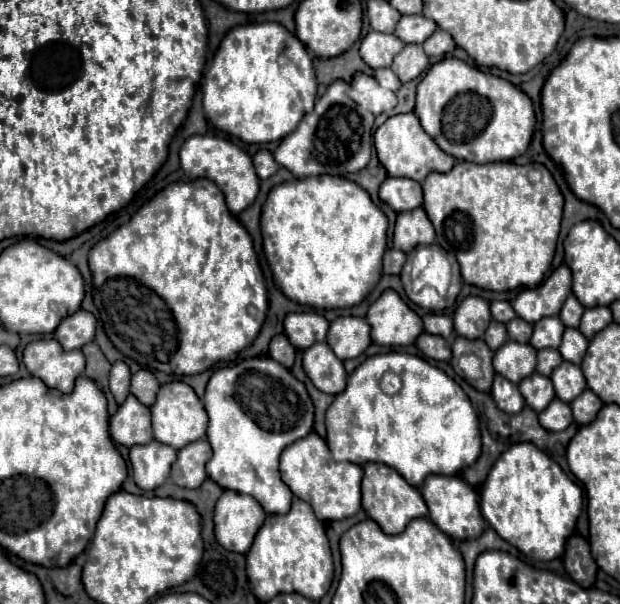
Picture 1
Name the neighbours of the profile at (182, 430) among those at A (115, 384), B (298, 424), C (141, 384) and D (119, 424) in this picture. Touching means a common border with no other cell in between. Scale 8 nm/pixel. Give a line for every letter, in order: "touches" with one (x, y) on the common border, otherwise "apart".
A: apart
B: touches (208, 417)
C: touches (155, 397)
D: touches (151, 423)

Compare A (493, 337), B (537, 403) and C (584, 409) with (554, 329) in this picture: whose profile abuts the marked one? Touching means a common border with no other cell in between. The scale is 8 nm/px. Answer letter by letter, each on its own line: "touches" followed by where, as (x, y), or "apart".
A: apart
B: apart
C: apart

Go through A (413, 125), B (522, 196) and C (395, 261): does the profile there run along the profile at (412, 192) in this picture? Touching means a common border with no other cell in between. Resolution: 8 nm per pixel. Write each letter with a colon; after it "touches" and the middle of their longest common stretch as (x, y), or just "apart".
A: touches (406, 177)
B: touches (422, 195)
C: apart

